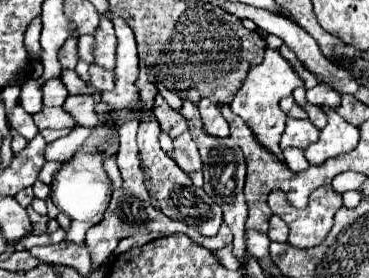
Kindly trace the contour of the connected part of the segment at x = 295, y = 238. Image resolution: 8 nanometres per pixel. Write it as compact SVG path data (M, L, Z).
M327 185L311 193L309 205L305 209L295 209L287 203L277 207L277 191L271 191L269 207L289 225L291 231L287 243L297 249L309 249L319 245L327 237L335 213L343 207L343 199Z

